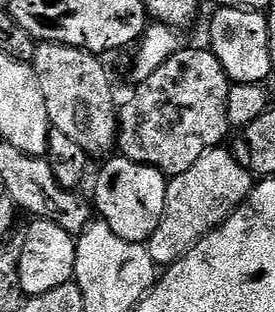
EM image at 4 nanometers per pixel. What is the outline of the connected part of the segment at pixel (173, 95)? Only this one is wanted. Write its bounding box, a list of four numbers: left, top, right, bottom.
[117,48,232,178]

